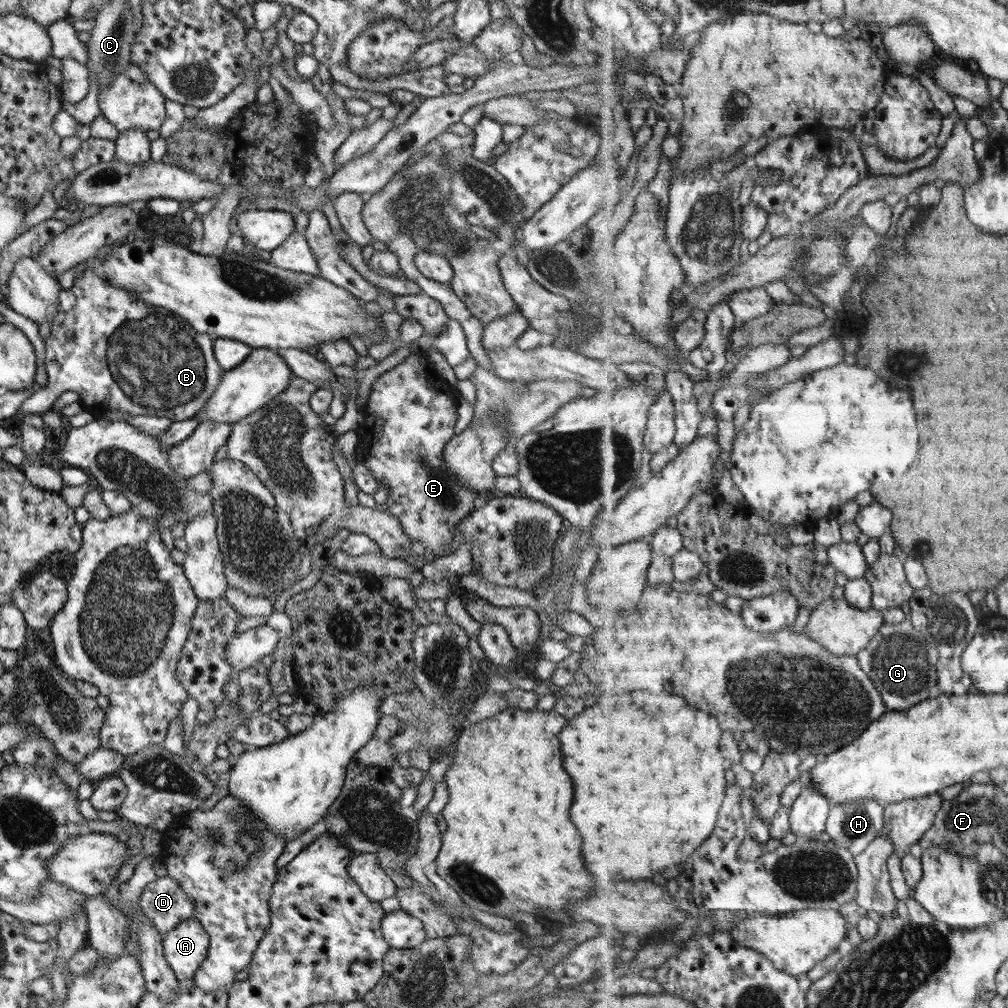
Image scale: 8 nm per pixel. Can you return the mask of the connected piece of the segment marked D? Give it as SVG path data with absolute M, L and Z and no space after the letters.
M167 875L149 882L138 896L138 902L143 915L153 923L159 936L193 915L191 897L179 888L174 877Z

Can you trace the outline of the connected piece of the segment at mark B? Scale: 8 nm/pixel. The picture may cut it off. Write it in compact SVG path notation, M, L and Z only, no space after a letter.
M83 271L82 275L76 278L68 289L62 289L58 294L58 307L56 308L53 320L50 322L50 331L44 346L47 382L44 387L38 388L19 405L19 408L13 414L13 418L15 417L15 420L19 420L21 415L35 414L39 416L40 413L47 412L53 408L56 398L63 394L63 392L67 392L67 390L77 394L78 403L81 405L82 410L89 412L89 414L91 414L91 410L102 410L98 414L94 414L95 418L107 420L109 423L130 418L130 416L135 414L139 416L161 416L168 418L172 422L191 418L210 399L212 392L224 373L224 370L218 365L213 356L212 339L209 335L197 332L183 317L176 315L174 312L164 308L155 308L153 305L143 304L139 302L139 299L132 297L130 292L125 292L123 289L113 286L111 283L108 283L108 280L103 280L100 275L95 276L91 272Z

